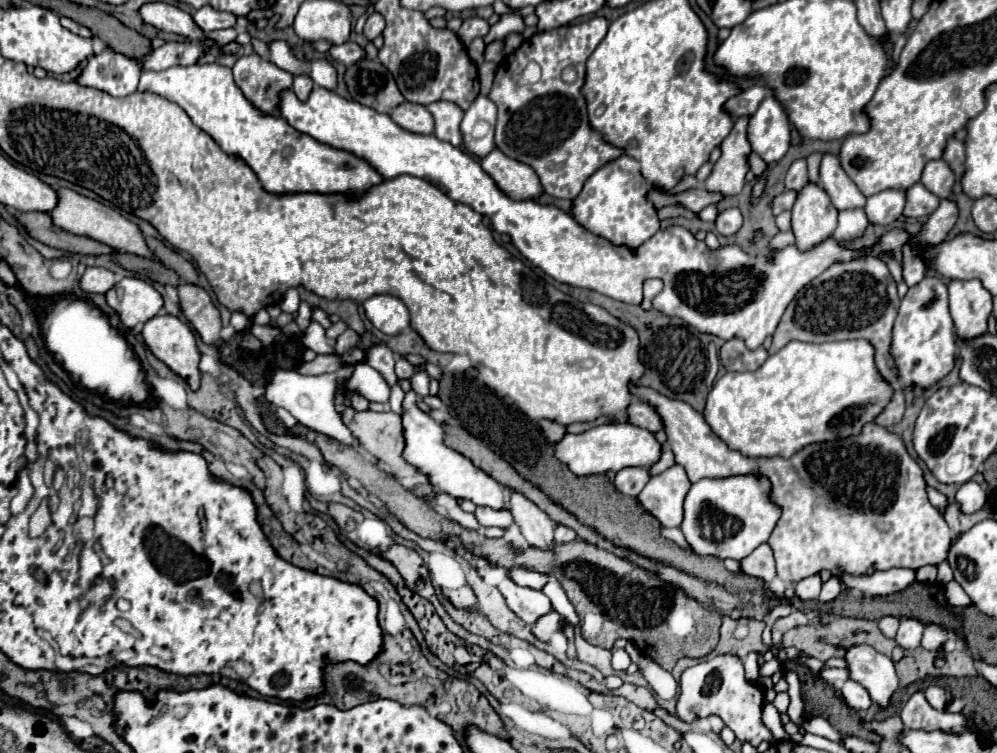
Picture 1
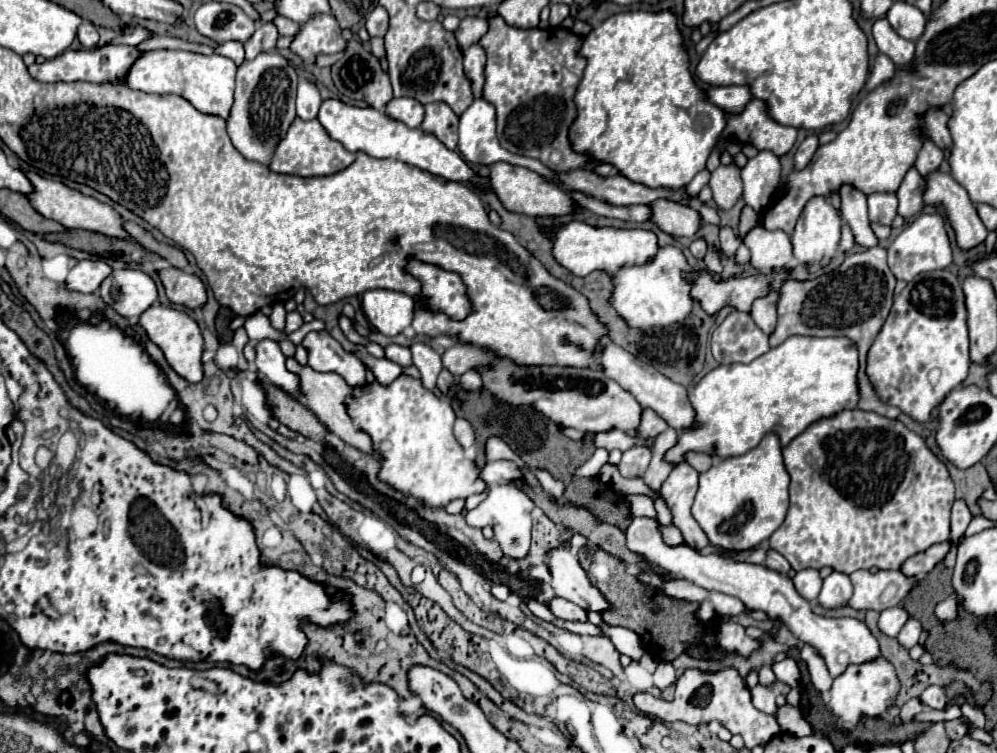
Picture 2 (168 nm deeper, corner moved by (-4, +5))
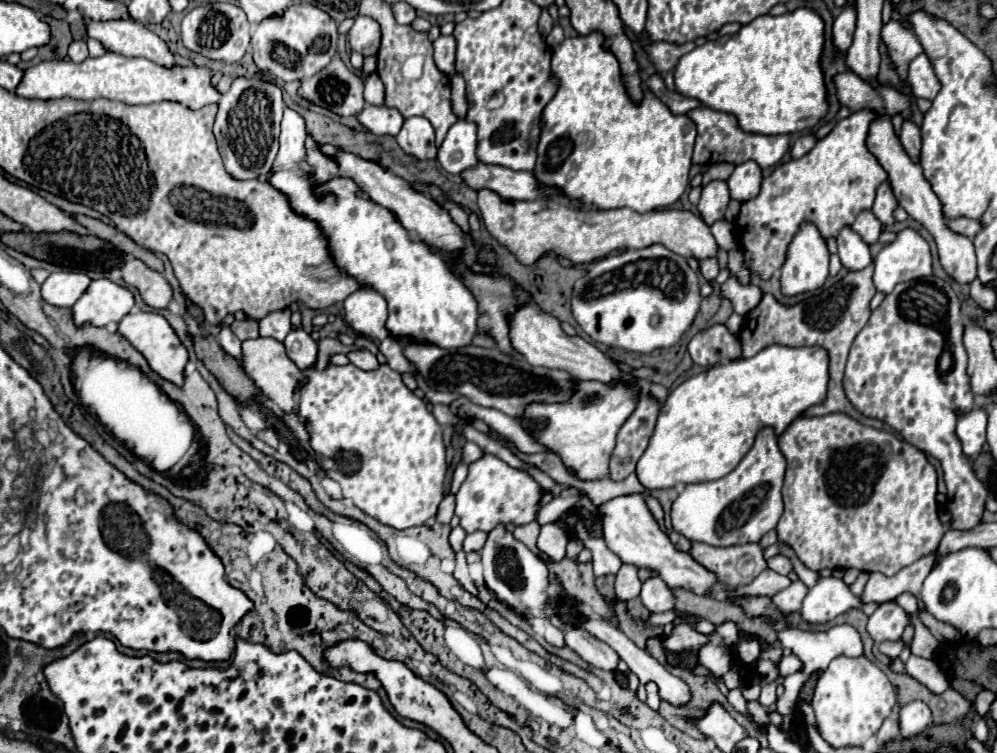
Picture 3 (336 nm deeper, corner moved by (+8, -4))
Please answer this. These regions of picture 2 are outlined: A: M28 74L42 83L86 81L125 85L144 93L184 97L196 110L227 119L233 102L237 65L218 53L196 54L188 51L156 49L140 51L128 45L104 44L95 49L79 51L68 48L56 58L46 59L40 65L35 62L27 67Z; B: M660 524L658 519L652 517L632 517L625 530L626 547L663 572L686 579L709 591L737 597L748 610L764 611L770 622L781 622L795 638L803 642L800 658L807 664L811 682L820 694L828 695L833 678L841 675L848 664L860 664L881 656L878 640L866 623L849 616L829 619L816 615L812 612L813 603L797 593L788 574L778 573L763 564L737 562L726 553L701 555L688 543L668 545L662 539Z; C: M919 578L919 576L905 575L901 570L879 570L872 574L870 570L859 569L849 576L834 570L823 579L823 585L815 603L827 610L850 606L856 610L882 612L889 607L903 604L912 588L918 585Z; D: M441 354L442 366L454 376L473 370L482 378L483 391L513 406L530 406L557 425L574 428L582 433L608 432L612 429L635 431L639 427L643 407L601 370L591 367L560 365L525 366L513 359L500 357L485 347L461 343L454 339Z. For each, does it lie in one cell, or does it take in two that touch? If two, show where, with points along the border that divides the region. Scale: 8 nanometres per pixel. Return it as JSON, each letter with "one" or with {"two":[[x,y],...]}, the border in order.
{"A":{"two":[[140,51],[127,69],[127,72],[117,83]]},"B":{"two":[[803,644],[808,644],[823,660],[832,678]]},"C":{"two":[[849,575],[852,594],[847,600],[847,605]]},"D":"one"}

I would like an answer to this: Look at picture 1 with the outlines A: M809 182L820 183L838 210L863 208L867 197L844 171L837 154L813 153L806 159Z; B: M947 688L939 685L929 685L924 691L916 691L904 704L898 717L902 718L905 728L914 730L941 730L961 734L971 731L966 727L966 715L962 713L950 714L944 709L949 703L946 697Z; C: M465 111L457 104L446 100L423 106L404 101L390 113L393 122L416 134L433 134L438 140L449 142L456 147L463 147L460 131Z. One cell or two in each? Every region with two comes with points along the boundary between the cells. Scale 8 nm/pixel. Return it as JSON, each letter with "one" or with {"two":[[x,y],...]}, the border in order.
{"A":{"two":[[822,153],[818,166],[819,182]]},"B":{"two":[[923,691],[925,699],[933,707],[943,711]]},"C":{"two":[[424,107],[429,111],[434,121],[433,133]]}}

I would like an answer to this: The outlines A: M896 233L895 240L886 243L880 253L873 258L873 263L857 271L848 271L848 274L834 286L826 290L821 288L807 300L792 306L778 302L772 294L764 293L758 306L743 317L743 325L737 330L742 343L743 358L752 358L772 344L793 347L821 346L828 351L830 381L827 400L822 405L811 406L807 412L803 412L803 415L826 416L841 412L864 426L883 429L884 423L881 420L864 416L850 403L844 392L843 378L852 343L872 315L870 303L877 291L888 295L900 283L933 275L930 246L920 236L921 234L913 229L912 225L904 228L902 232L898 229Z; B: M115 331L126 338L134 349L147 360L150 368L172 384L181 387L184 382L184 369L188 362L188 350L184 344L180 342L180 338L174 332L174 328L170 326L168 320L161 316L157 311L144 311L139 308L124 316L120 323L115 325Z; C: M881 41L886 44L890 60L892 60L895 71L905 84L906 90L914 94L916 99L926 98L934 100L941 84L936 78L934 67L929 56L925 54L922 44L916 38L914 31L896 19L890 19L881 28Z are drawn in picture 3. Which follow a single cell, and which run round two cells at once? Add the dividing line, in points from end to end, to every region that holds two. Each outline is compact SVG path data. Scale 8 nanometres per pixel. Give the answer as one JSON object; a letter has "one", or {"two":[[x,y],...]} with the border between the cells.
{"A":{"two":[[873,262],[872,280],[877,290]]},"B":"one","C":{"two":[[924,53],[919,53],[907,65],[902,80]]}}

